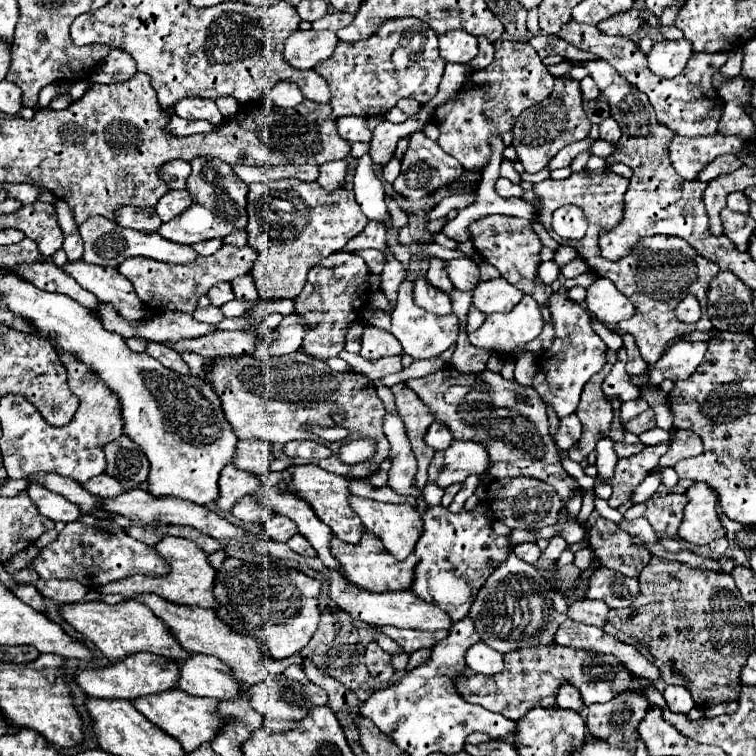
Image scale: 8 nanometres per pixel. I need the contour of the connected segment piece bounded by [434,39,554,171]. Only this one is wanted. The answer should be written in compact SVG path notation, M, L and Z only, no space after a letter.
M500 39L494 43L494 49L494 61L482 71L474 71L456 95L434 109L434 121L440 127L438 145L460 161L466 171L484 171L492 153L488 139L510 131L518 115L532 103L546 99L554 85L554 77L548 73L548 67L528 43Z

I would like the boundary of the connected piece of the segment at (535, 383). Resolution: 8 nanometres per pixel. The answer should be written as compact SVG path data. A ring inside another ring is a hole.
M554 293L548 301L548 309L552 313L552 327L556 337L546 351L546 363L542 363L532 375L532 387L540 393L544 403L554 407L558 417L564 419L576 411L586 381L606 365L608 347L598 337L598 333L594 333L590 313L578 303L572 303L566 295Z

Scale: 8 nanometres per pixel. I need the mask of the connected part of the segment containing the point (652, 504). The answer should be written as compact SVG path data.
M668 493L658 499L634 505L628 509L626 519L644 517L650 521L658 537L676 537L688 498L685 494Z

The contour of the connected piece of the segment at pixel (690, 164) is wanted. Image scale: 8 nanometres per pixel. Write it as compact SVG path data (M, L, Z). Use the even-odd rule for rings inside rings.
M676 135L670 143L670 161L684 179L696 179L698 173L718 155L736 153L744 143L728 135L682 137Z

